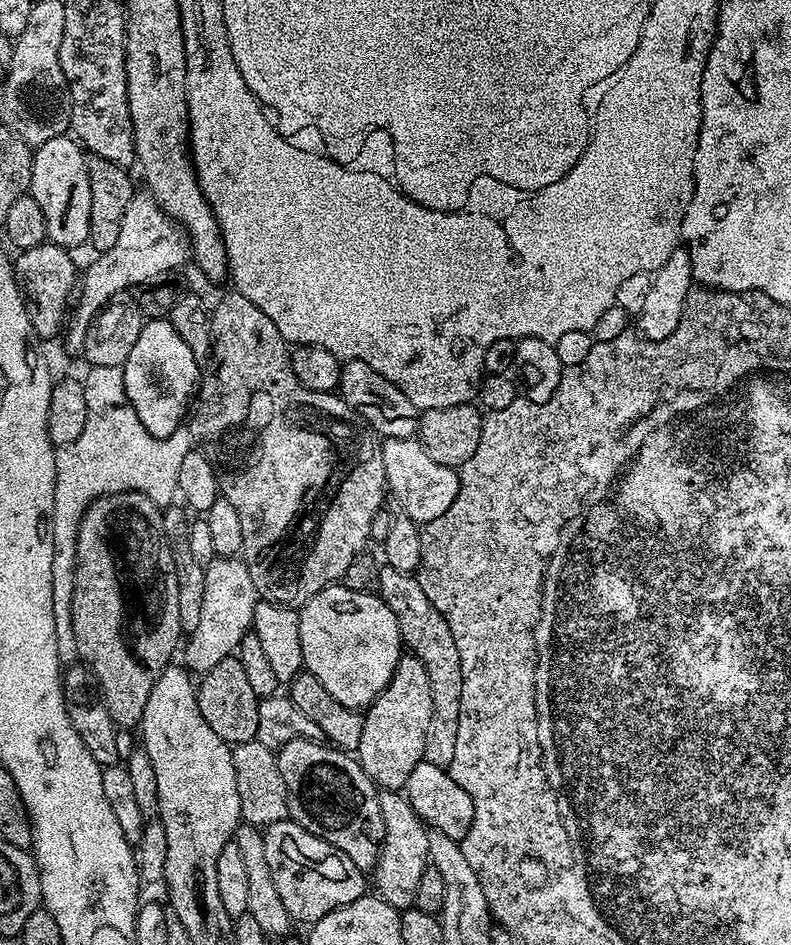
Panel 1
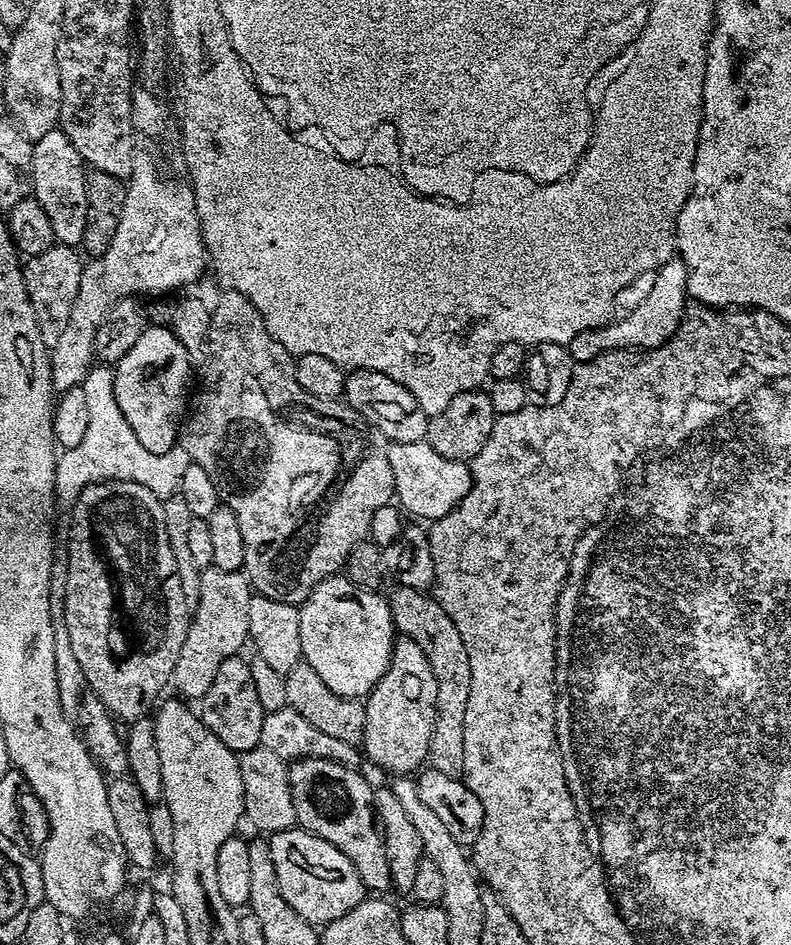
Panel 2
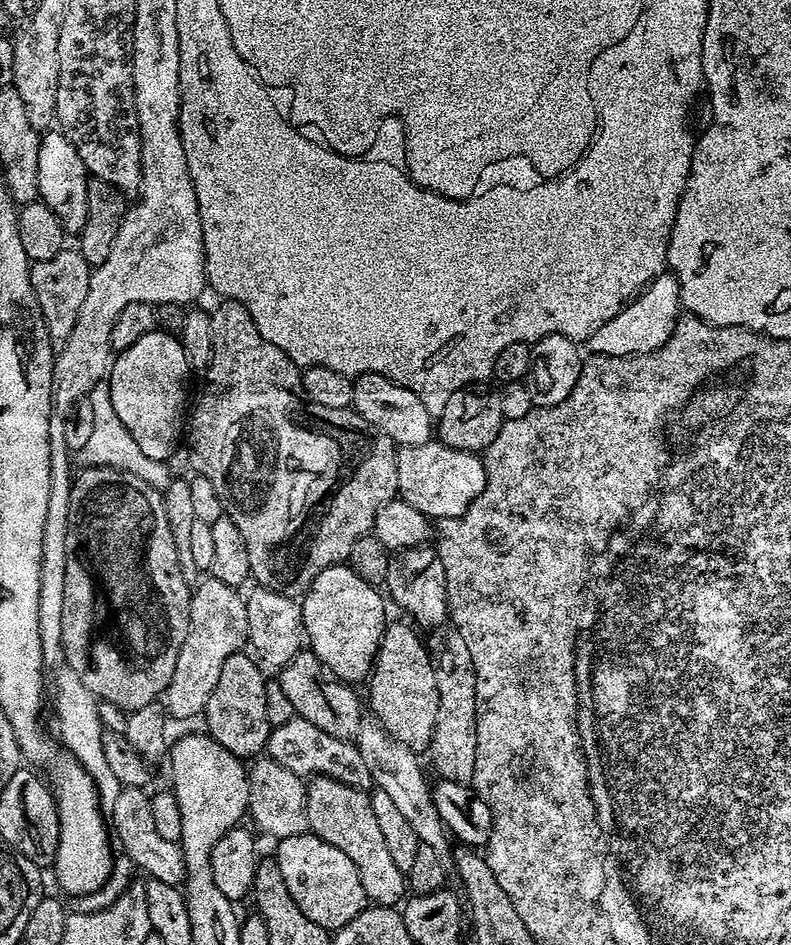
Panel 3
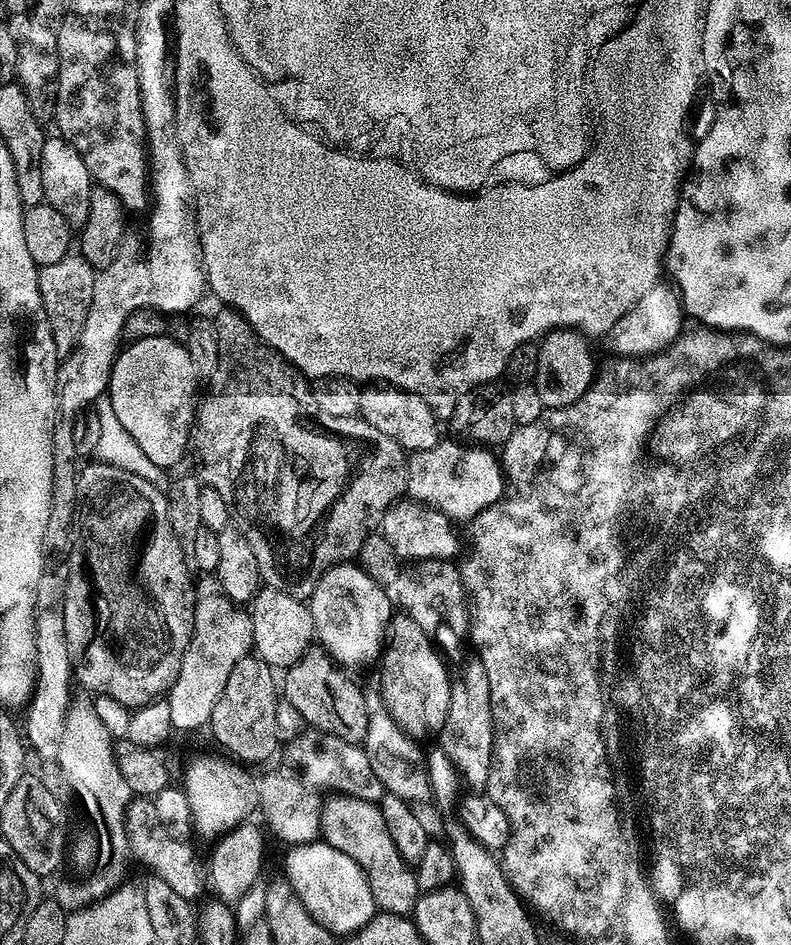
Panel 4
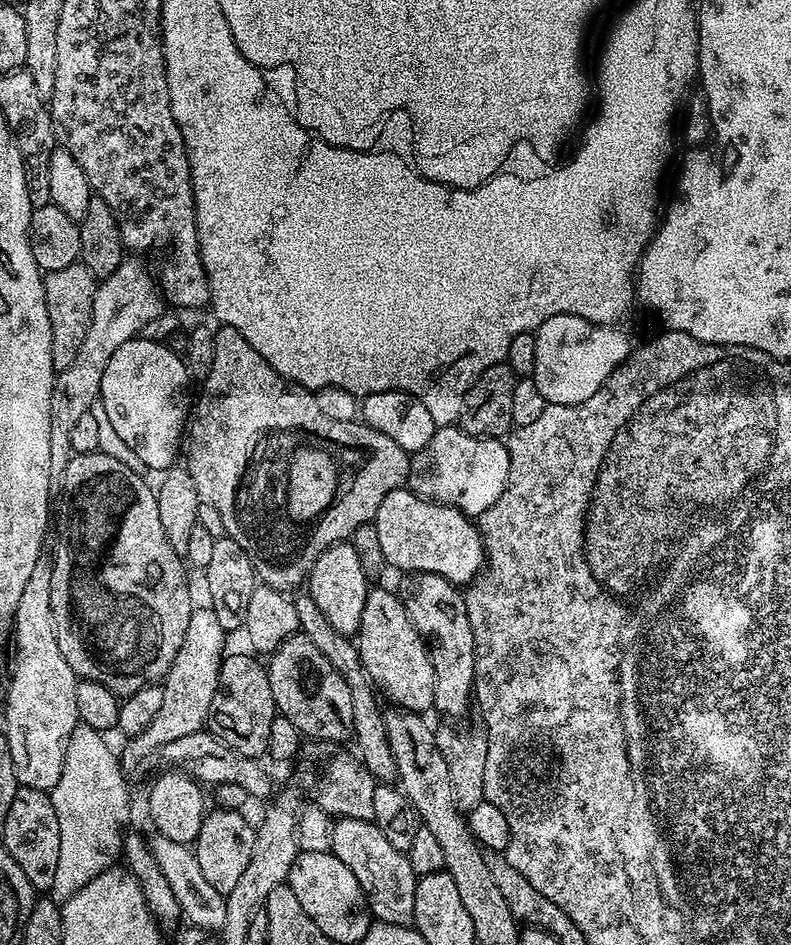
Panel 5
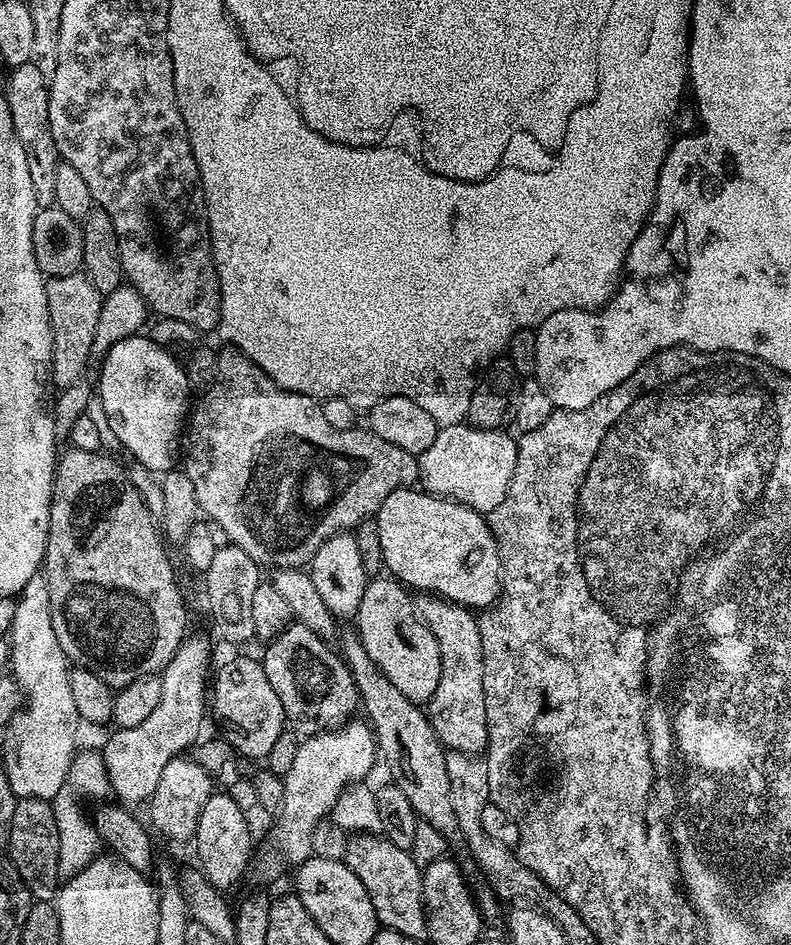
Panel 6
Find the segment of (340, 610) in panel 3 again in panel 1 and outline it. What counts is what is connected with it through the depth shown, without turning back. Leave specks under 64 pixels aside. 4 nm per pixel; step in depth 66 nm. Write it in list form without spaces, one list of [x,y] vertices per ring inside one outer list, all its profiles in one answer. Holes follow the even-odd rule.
[[[337,582],[314,594],[299,614],[306,671],[314,674],[342,706],[367,709],[386,690],[402,655],[394,610],[377,593],[350,590],[343,582]]]

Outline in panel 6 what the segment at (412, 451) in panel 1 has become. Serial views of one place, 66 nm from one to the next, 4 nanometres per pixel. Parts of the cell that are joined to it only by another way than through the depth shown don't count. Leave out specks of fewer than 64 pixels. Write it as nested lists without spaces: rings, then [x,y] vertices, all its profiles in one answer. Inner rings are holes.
[[[445,424],[437,431],[430,450],[419,453],[419,487],[432,496],[464,504],[475,512],[492,512],[506,498],[516,465],[516,440],[498,428],[474,428],[471,424]]]

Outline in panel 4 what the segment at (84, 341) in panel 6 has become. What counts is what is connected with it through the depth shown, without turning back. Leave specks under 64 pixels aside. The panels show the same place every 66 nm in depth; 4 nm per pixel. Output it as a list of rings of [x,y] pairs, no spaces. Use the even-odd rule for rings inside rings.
[[[69,254],[60,262],[39,269],[38,290],[42,294],[42,306],[50,322],[50,334],[54,334],[54,350],[57,357],[69,356],[80,343],[82,326],[86,326],[86,314],[90,314],[90,298],[94,298],[94,282],[97,269],[90,266],[79,254]]]

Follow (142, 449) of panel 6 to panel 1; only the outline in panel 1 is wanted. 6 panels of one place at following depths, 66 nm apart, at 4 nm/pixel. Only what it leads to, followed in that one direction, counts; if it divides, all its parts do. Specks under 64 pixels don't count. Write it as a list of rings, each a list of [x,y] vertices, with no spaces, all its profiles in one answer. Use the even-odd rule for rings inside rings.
[[[152,318],[145,323],[142,334],[138,334],[138,342],[130,351],[124,365],[124,385],[126,398],[130,406],[138,414],[142,426],[154,438],[166,439],[181,431],[190,405],[198,392],[198,381],[202,376],[202,368],[190,354],[190,346],[182,342],[178,330],[164,318]]]

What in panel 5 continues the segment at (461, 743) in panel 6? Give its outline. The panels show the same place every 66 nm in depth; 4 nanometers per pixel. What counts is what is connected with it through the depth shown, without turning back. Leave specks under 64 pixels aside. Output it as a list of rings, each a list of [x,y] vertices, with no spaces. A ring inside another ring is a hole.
[[[409,572],[400,583],[398,595],[406,614],[410,614],[410,622],[414,622],[421,636],[431,641],[435,711],[444,716],[466,715],[468,707],[474,704],[476,643],[474,630],[470,630],[470,618],[466,614],[464,592],[438,574]]]

